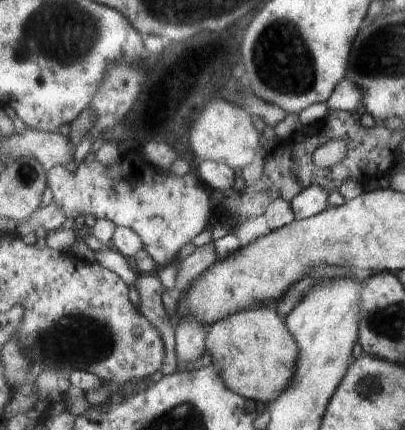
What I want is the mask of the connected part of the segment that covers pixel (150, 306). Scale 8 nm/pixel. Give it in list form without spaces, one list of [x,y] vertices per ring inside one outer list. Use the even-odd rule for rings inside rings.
[[[156,272],[139,273],[140,311],[155,324],[164,336],[168,347],[168,357],[165,358],[163,373],[171,376],[182,369],[177,354],[177,327],[175,319],[167,314],[163,304],[162,294],[166,290],[163,280]]]

